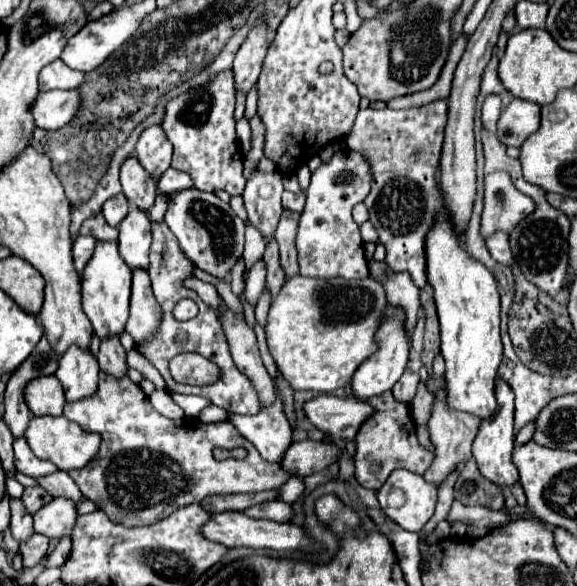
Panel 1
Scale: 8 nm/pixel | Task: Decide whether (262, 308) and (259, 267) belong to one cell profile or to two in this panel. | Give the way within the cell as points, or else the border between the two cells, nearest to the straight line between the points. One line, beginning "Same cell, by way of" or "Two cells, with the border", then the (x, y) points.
Two cells, with the border (254, 307), (257, 304), (257, 301), (261, 297), (262, 292), (266, 286)

